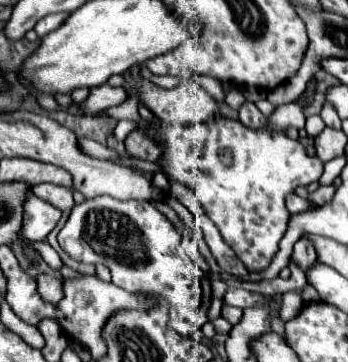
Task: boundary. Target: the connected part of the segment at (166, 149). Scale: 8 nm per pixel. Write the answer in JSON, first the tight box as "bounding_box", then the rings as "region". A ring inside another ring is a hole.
{"bounding_box":[145,82,323,272],"region":[[[309,82],[307,102],[275,108],[265,130],[251,130],[237,120],[217,118],[201,126],[165,126],[161,132],[145,130],[163,146],[163,168],[167,178],[187,184],[219,228],[223,240],[235,250],[249,272],[265,270],[287,230],[291,218],[285,196],[297,186],[309,186],[323,174],[323,160],[309,156],[305,146],[289,140],[283,130],[303,126],[303,108],[313,100],[315,82]]]}

